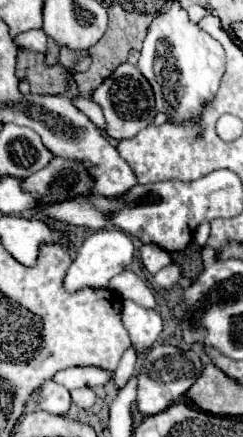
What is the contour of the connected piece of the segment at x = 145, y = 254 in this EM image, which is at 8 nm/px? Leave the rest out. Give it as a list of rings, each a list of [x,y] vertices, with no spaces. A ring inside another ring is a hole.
[[[144,243],[142,249],[140,249],[140,259],[142,259],[142,265],[154,275],[158,273],[162,267],[168,267],[172,265],[172,257],[168,251],[160,249],[158,245],[154,243]]]

